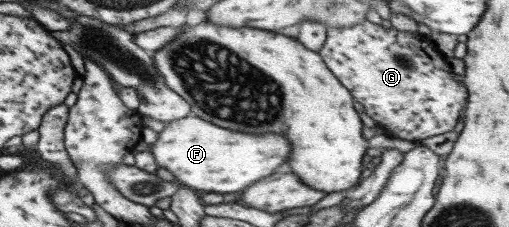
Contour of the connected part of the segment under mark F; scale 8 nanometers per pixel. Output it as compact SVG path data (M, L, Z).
M193 114L166 123L158 133L158 139L148 148L155 156L157 165L172 172L182 186L200 194L232 194L245 190L254 182L283 170L293 147L284 134L238 132L222 128Z

